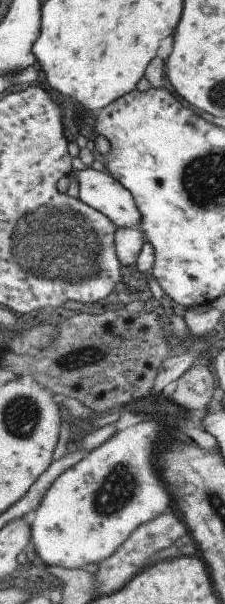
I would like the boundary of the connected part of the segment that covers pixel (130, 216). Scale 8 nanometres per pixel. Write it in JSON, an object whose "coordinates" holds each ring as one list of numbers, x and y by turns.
{"coordinates":[[92,168,76,171,76,179,80,185,79,198,87,202,94,209,101,211,106,217,111,218,116,227,141,227,142,213,134,195,121,181,118,181,110,172,102,173]]}

